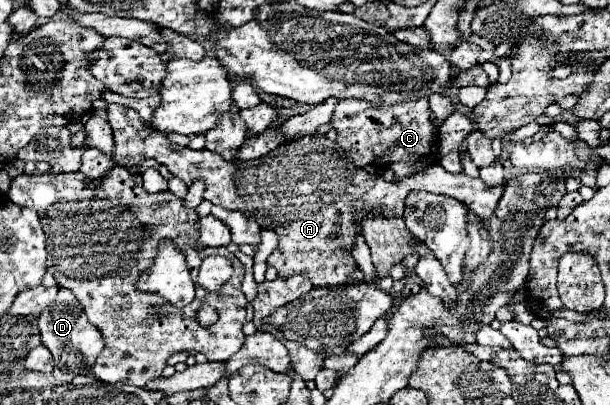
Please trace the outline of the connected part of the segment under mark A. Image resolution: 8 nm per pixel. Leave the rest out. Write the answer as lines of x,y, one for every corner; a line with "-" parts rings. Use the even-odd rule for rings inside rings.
109,105
107,113
115,137
115,165
135,167
145,159
157,159
171,175
177,175
187,185
191,185
193,179
203,179
207,185
207,201
253,217
261,229
273,229
279,235
279,249
267,259
267,265
273,265
279,277
303,275
313,281
315,287
347,287
351,275
359,271
351,251
355,237
361,233
365,213
373,211
381,217
403,218
405,197
413,189
457,197
461,203
469,205
481,221
489,221
503,195
503,185
489,189
481,179
451,175
439,163
401,183
385,181
375,173
371,175
355,167
349,159
341,159
341,151
335,151
331,157
331,141
325,135
297,137
257,161
225,161
207,149
193,151
169,143
159,131
145,127
137,111
129,107
-
335,231
339,233
337,239
333,237

